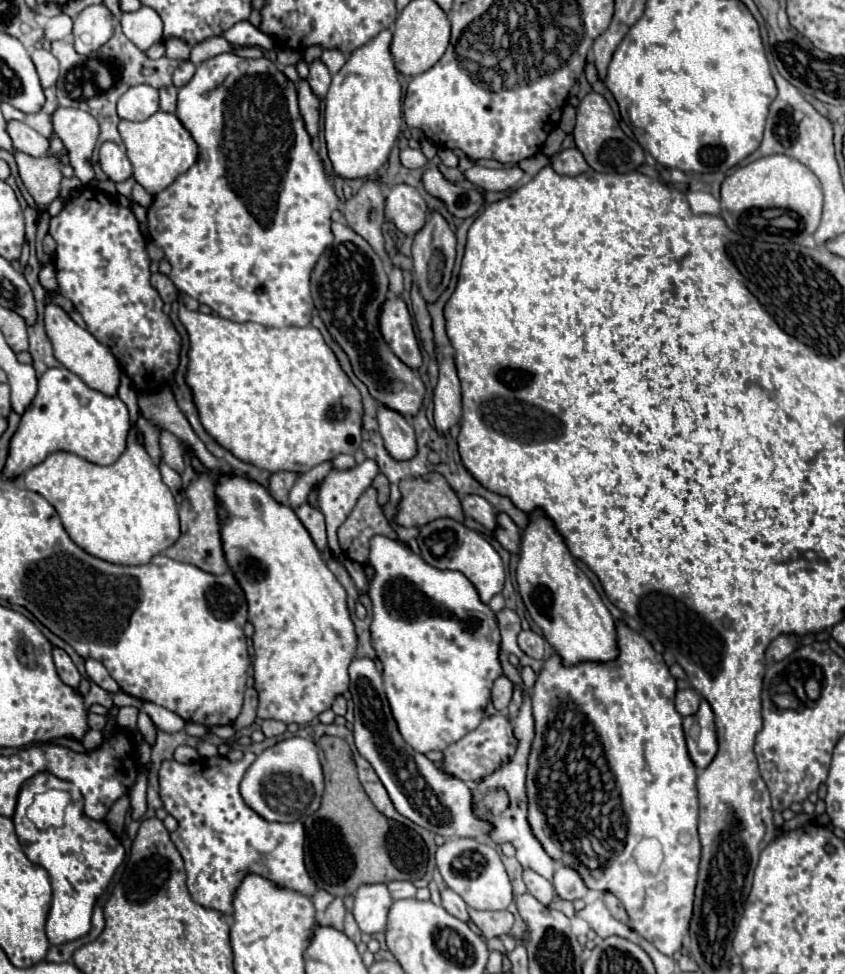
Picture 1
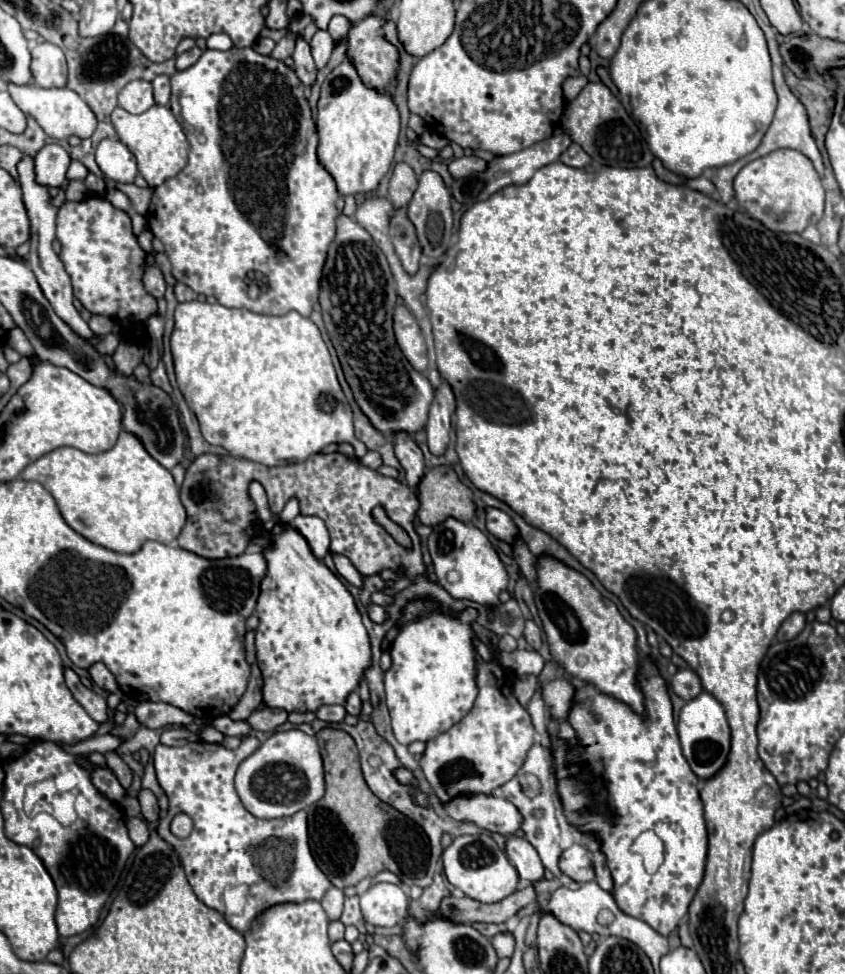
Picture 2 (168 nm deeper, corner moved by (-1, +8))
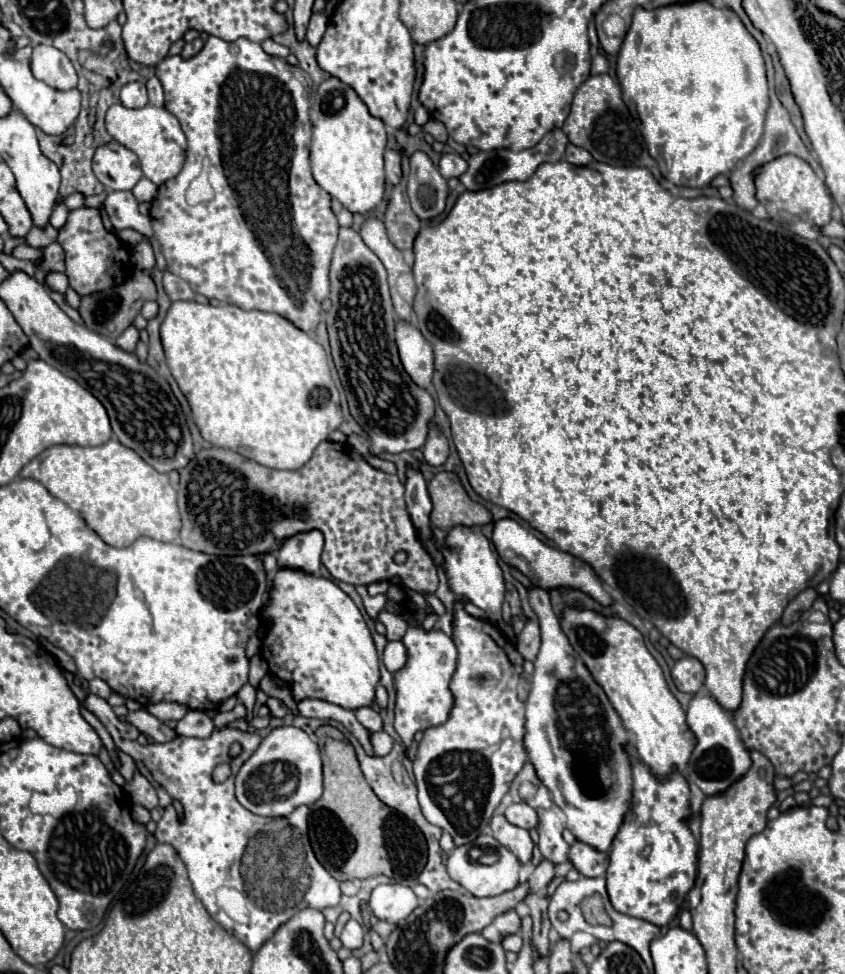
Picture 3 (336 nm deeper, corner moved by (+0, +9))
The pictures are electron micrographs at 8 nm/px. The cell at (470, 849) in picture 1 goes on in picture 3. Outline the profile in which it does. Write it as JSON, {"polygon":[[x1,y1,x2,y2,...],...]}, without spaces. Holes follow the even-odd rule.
{"polygon":[[483,834,477,836,469,844,457,846,447,856,447,872,449,872,449,876,477,898,499,896,503,892,513,890,519,884,519,870,521,870,519,860,503,844,499,844,493,836,483,836]]}

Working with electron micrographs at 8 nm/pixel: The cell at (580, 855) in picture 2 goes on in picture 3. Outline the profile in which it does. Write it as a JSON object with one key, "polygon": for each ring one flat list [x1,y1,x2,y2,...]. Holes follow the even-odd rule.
{"polygon":[[575,842,569,848,569,862,579,870,579,874,583,874,587,878,603,876,609,866,607,854,597,852,595,848,591,848,589,844,583,844,583,842]]}

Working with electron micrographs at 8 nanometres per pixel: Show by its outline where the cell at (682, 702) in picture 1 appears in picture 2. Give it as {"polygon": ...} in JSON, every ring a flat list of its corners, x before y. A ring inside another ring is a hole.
{"polygon":[[678,669,678,673,672,677,670,681,674,693,686,701,694,699,696,695,702,693,702,683,700,683,700,677,696,671,692,669]]}

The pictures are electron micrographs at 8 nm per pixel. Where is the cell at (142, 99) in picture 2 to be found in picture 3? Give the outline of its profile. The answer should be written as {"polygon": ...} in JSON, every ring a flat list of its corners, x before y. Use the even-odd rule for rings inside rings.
{"polygon":[[129,82,121,90,121,104,125,108,143,108,149,104,147,88,143,82]]}

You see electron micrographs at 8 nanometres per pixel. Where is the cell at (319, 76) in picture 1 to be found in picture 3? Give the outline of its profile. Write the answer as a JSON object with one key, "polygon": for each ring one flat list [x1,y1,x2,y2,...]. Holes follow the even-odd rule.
{"polygon":[[313,14,311,16,311,22,309,22,309,28,307,28,307,42,317,48,319,42,323,40,323,34,327,30,327,24,329,24,329,18,325,14]]}

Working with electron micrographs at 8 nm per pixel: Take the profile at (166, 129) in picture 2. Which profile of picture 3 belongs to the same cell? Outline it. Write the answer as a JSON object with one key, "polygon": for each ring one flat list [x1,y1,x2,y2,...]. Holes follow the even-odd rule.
{"polygon":[[113,104,107,112,107,132,119,144,123,144,125,148,137,154,143,174,157,186,177,176,179,170,183,168,187,140,185,140,179,120,167,108,157,108,157,106,147,104,143,108,131,110,131,108,125,108,123,104]]}

